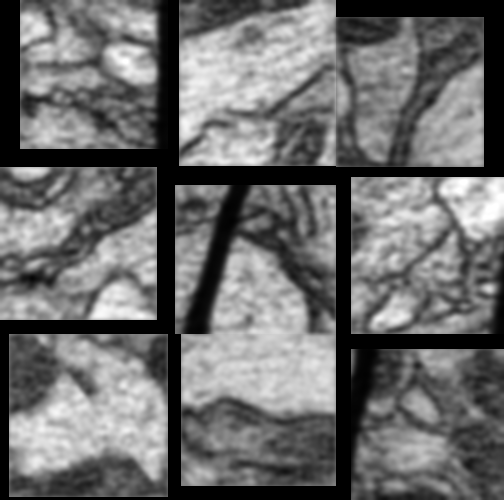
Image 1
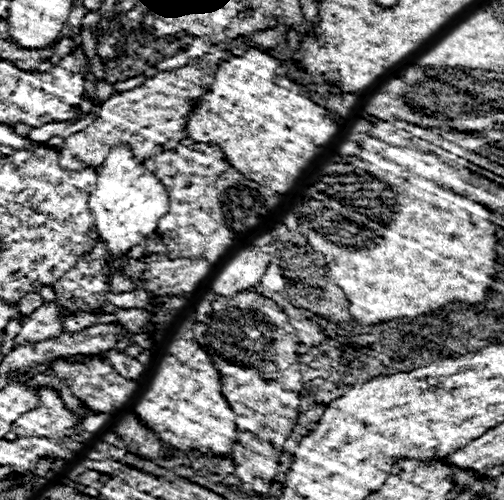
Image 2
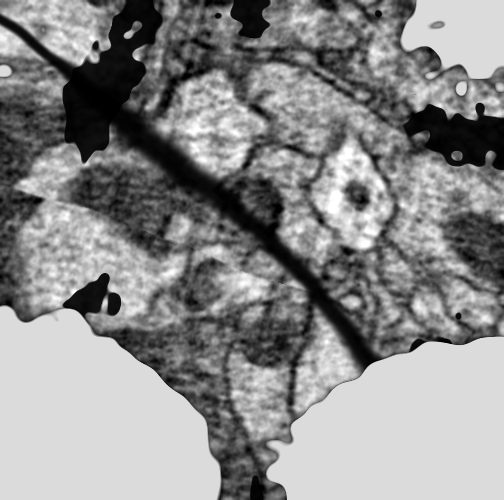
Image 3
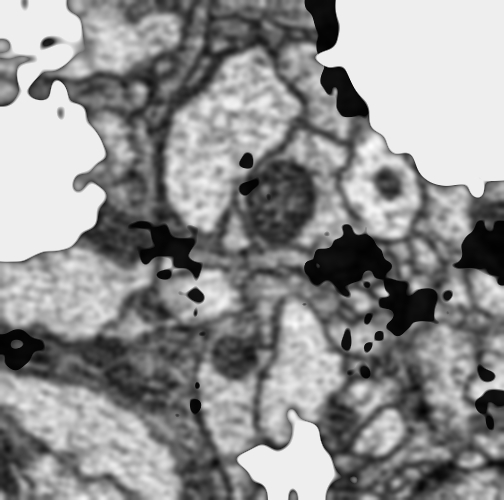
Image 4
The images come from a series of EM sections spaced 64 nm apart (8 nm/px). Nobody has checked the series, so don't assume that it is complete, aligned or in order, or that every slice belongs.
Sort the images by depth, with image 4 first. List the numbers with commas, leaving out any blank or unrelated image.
4, 3, 1, 2

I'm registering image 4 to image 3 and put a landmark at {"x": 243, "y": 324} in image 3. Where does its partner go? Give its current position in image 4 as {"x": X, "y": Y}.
{"x": 213, "y": 334}

